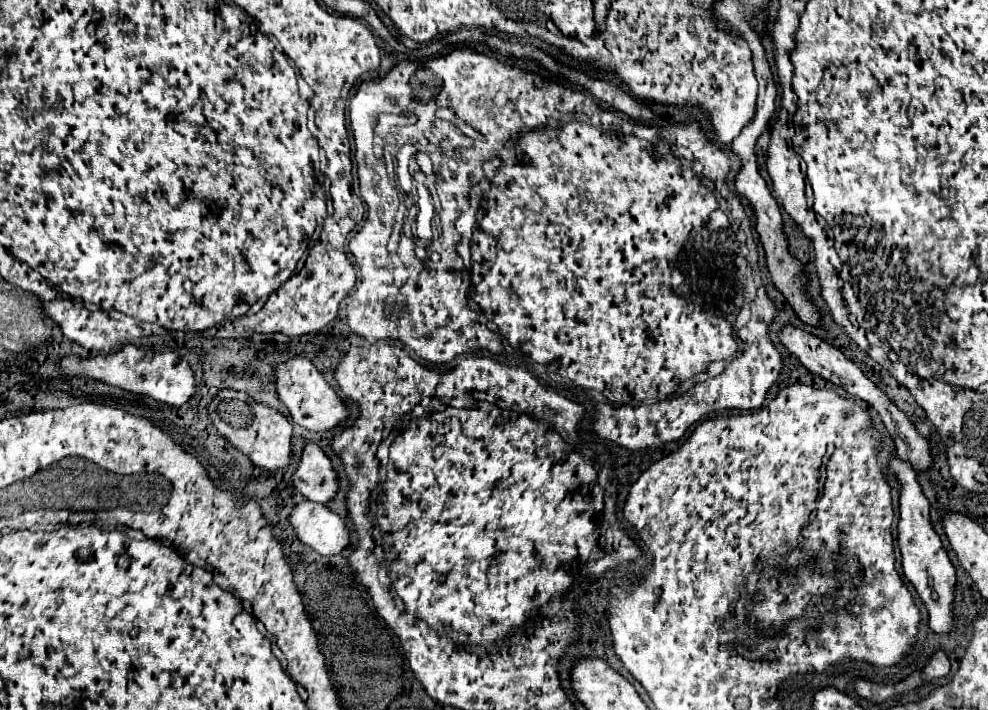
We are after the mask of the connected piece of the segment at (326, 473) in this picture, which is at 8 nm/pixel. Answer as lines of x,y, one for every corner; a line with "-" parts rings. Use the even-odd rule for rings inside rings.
308,443
294,473
294,489
308,501
324,505
336,495
338,487
338,473
334,471
332,461
318,445

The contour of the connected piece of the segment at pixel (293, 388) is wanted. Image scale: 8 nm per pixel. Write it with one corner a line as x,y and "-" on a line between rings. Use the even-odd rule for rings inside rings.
294,357
288,363
278,365
276,369
276,389
280,401
288,407
292,421
306,427
308,431
328,431
340,425
348,415
348,407
344,401
334,393
334,389
324,381
318,369
304,357

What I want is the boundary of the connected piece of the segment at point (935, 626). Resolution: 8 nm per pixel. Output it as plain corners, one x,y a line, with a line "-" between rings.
894,457
890,461
890,469
898,475
898,481
902,485
900,493
900,523
898,523
898,545
902,553
902,567
906,579
914,585
920,599
924,601
928,615
930,615
930,629
938,635
946,635
954,631
954,587
956,587
956,571
954,565
948,559
948,553
942,547
940,535
934,531
930,521
930,503
924,497
916,473
910,469
908,463
902,463
902,459

